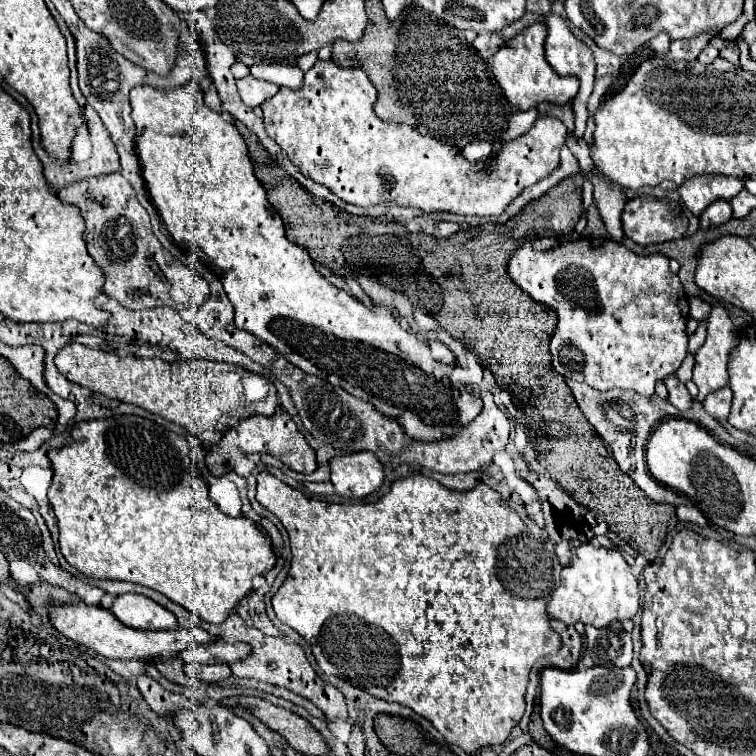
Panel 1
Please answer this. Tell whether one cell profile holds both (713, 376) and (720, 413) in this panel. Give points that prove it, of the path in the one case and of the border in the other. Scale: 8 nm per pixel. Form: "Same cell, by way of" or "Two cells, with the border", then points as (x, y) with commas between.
Two cells, with the border (705, 399), (707, 395), (710, 395), (712, 392), (718, 391), (719, 389), (723, 389), (723, 387), (726, 387), (729, 384)

